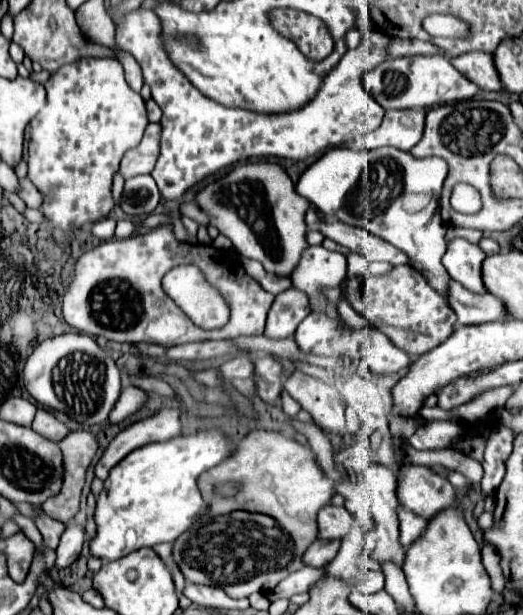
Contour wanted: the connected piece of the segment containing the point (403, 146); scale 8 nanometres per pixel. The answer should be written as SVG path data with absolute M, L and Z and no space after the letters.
M423 109L385 111L381 127L357 137L355 147L363 151L373 151L379 147L395 147L399 151L411 151L411 147L419 143L423 127L425 127Z

